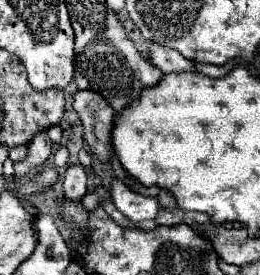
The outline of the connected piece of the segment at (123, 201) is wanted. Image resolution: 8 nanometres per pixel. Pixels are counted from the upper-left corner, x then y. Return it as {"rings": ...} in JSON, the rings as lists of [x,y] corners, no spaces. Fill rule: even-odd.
{"rings":[[[112,181],[112,185],[108,187],[108,193],[110,193],[110,201],[114,203],[114,207],[122,215],[126,215],[132,223],[138,223],[144,219],[154,219],[160,211],[156,197],[138,195],[138,193],[130,191],[122,181]]]}

